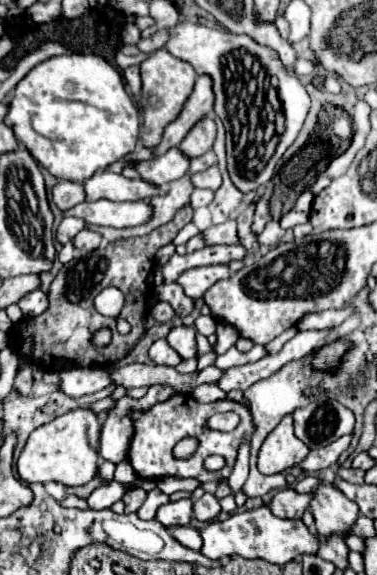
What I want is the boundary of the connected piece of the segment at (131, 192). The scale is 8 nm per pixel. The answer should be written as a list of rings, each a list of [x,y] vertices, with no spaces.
[[[102,170],[96,172],[90,182],[84,182],[84,192],[86,192],[86,202],[96,202],[96,200],[142,200],[150,198],[156,194],[164,194],[162,188],[152,186],[150,182],[144,182],[142,178],[128,180],[122,174],[116,174],[112,170]]]

